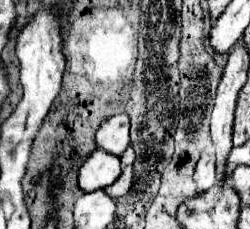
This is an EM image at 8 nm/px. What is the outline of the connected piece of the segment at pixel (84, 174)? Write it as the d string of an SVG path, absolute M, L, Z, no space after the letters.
M93 150L81 164L77 182L83 192L93 192L99 188L107 188L119 178L121 162L117 156L111 156L103 150Z

